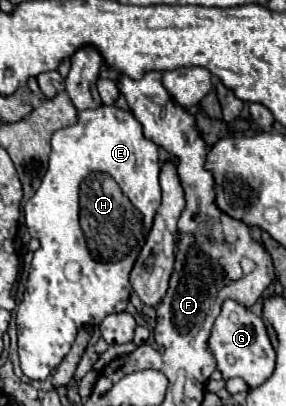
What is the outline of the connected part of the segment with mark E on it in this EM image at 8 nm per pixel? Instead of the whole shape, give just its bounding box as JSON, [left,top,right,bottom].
[17,106,161,382]

